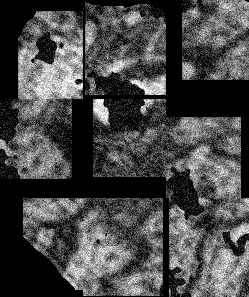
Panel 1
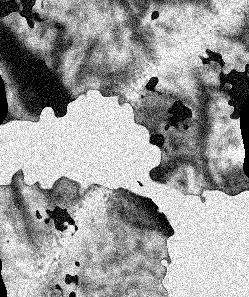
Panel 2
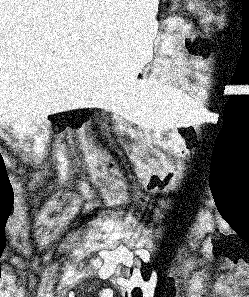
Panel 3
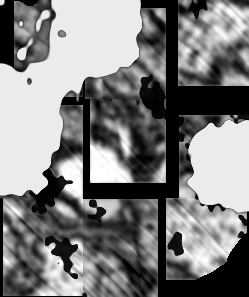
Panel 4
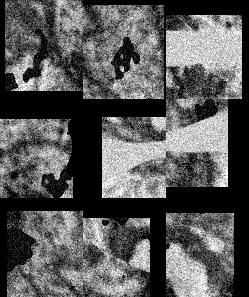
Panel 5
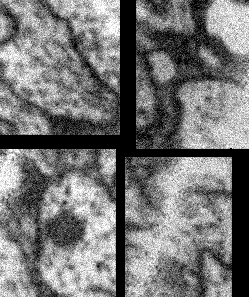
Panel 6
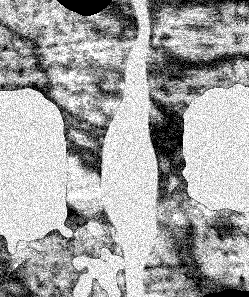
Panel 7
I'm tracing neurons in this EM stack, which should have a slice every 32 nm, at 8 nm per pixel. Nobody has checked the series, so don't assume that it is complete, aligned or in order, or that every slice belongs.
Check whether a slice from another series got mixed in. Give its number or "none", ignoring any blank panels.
3

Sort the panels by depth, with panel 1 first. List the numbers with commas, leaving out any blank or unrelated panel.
1, 4, 7, 2, 6, 5

